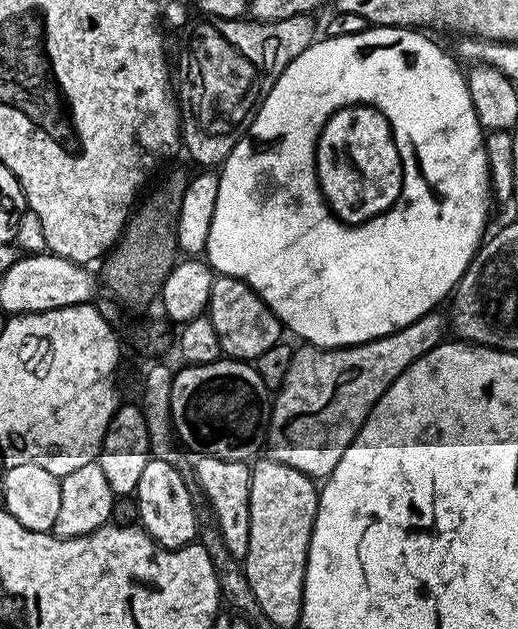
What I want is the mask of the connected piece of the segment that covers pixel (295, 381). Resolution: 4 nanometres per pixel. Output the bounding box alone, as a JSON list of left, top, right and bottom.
[267,311,447,479]

